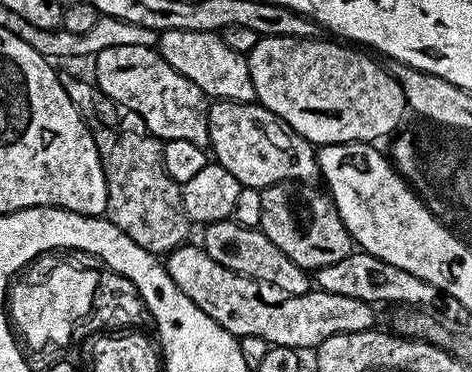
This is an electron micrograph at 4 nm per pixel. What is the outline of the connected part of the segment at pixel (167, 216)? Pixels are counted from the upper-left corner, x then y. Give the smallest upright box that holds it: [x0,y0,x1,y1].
[84,103,191,257]

